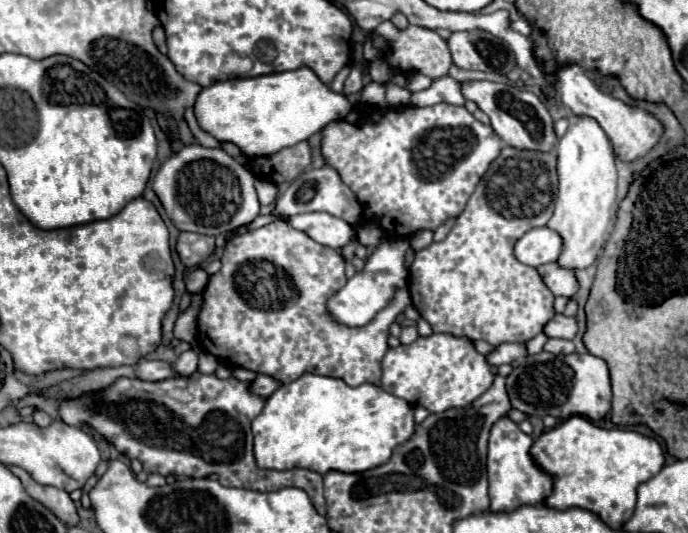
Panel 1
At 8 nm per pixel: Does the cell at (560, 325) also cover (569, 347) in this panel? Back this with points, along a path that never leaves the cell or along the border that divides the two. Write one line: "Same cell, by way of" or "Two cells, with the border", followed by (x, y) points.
Two cells, with the border (548, 337), (562, 338), (565, 340), (573, 341)

